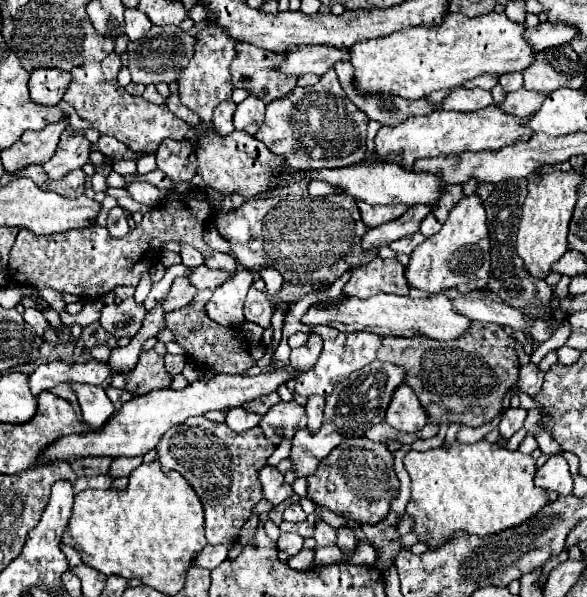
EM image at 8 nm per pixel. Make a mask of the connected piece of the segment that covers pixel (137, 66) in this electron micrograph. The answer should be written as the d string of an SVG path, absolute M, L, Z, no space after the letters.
M152 28L144 40L128 42L126 48L126 60L128 60L128 70L132 74L134 84L160 84L160 82L176 82L180 72L188 66L188 60L192 60L192 52L196 46L196 36L186 34L184 30L176 28Z

